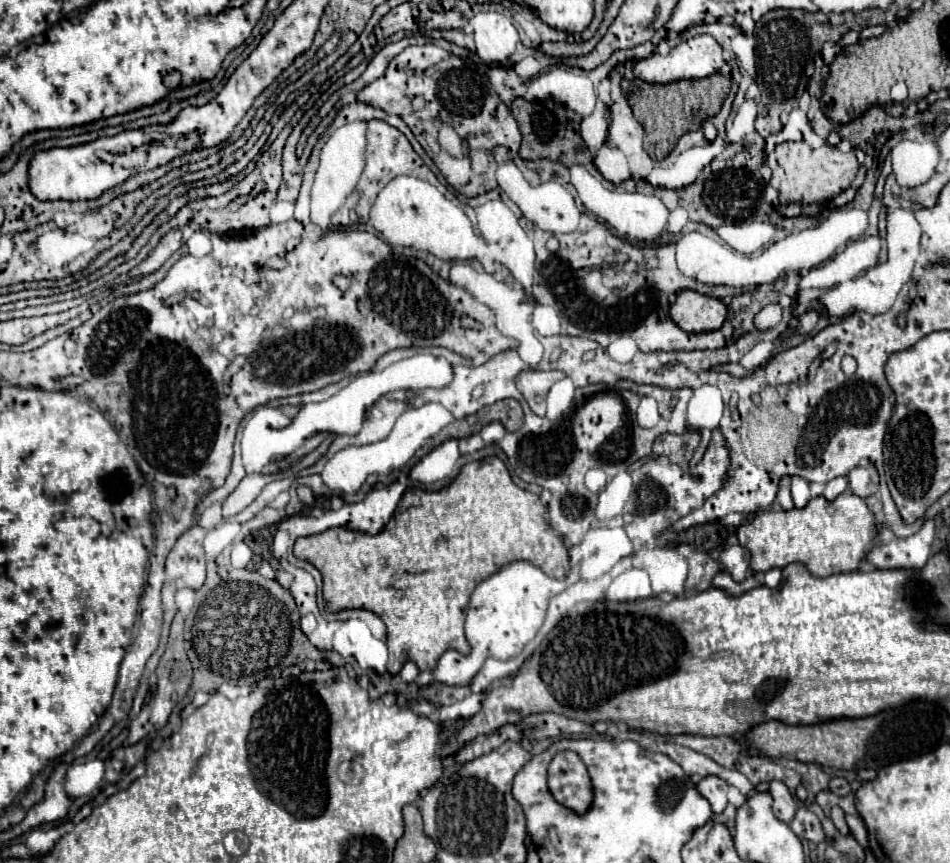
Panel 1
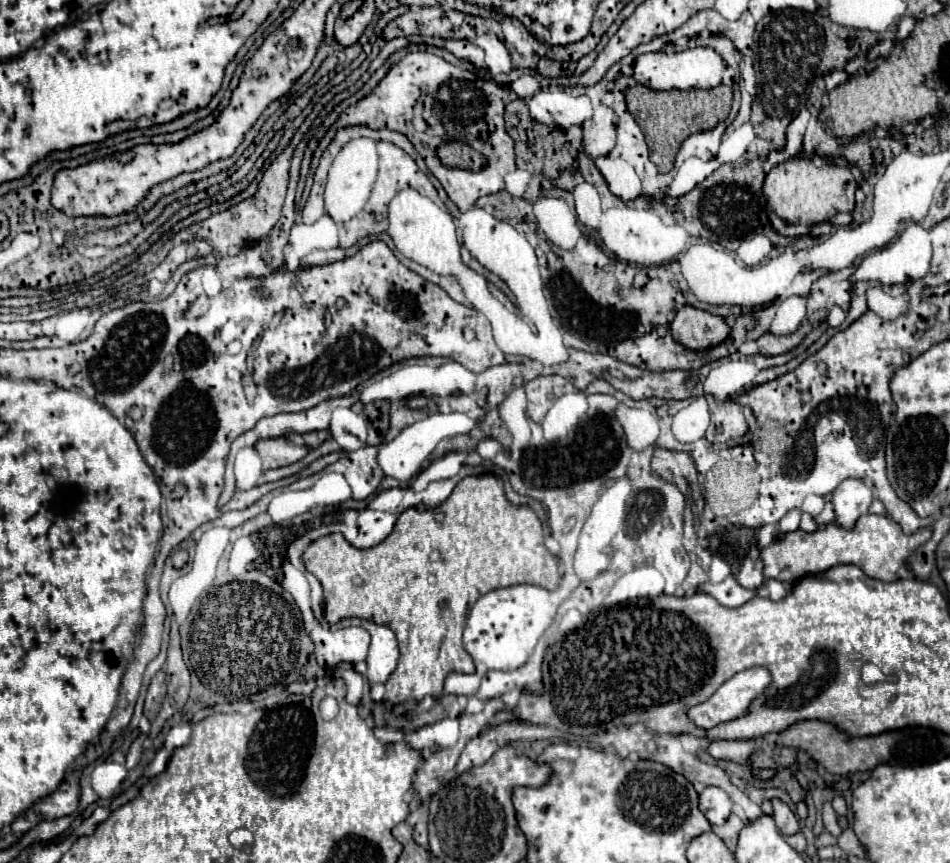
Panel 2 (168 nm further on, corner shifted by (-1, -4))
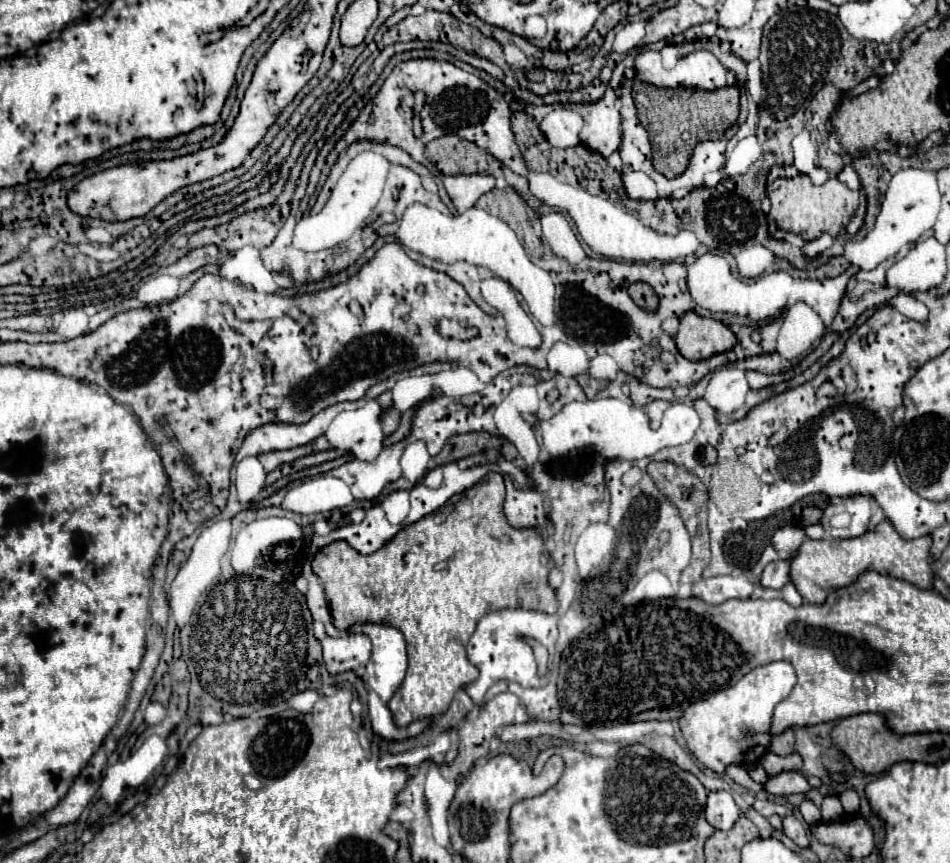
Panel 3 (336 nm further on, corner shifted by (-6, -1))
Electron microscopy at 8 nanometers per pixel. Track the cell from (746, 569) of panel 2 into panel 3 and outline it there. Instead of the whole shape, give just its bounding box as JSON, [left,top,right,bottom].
[761,560,791,590]

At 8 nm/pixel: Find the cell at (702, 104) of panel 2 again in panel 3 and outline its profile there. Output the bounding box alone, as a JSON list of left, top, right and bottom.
[633,82,739,178]

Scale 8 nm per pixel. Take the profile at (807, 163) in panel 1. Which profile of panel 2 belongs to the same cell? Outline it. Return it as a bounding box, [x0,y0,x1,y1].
[762,157,856,223]

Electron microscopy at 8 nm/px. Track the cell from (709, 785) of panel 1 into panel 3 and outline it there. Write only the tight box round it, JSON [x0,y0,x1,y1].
[705,790,741,830]

